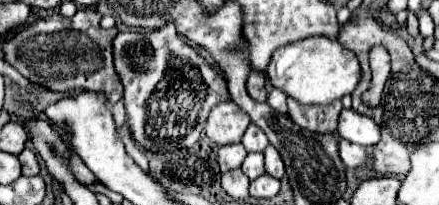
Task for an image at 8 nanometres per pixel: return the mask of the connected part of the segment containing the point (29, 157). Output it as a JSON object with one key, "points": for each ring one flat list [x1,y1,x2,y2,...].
{"points":[[23,149,23,153,19,155,19,161,21,161,25,177,39,175,39,163,37,163,37,157,35,157,35,153,31,149]]}

